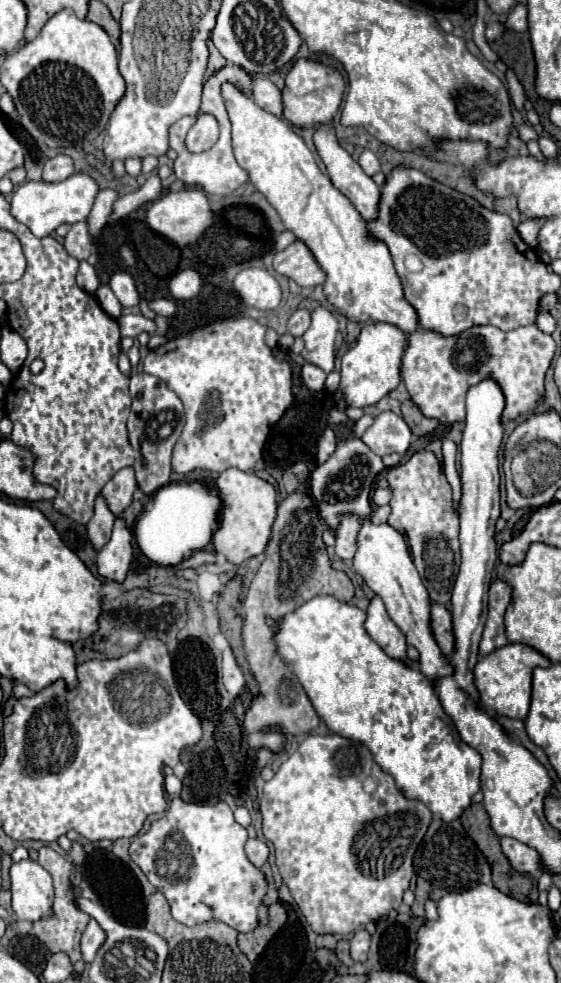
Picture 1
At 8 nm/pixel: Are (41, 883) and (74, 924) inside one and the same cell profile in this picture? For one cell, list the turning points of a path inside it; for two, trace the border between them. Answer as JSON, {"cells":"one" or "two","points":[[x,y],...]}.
{"cells":"two","points":[[32,923],[40,921],[42,918],[47,918],[50,912],[52,912],[54,901],[52,877],[37,861]]}

